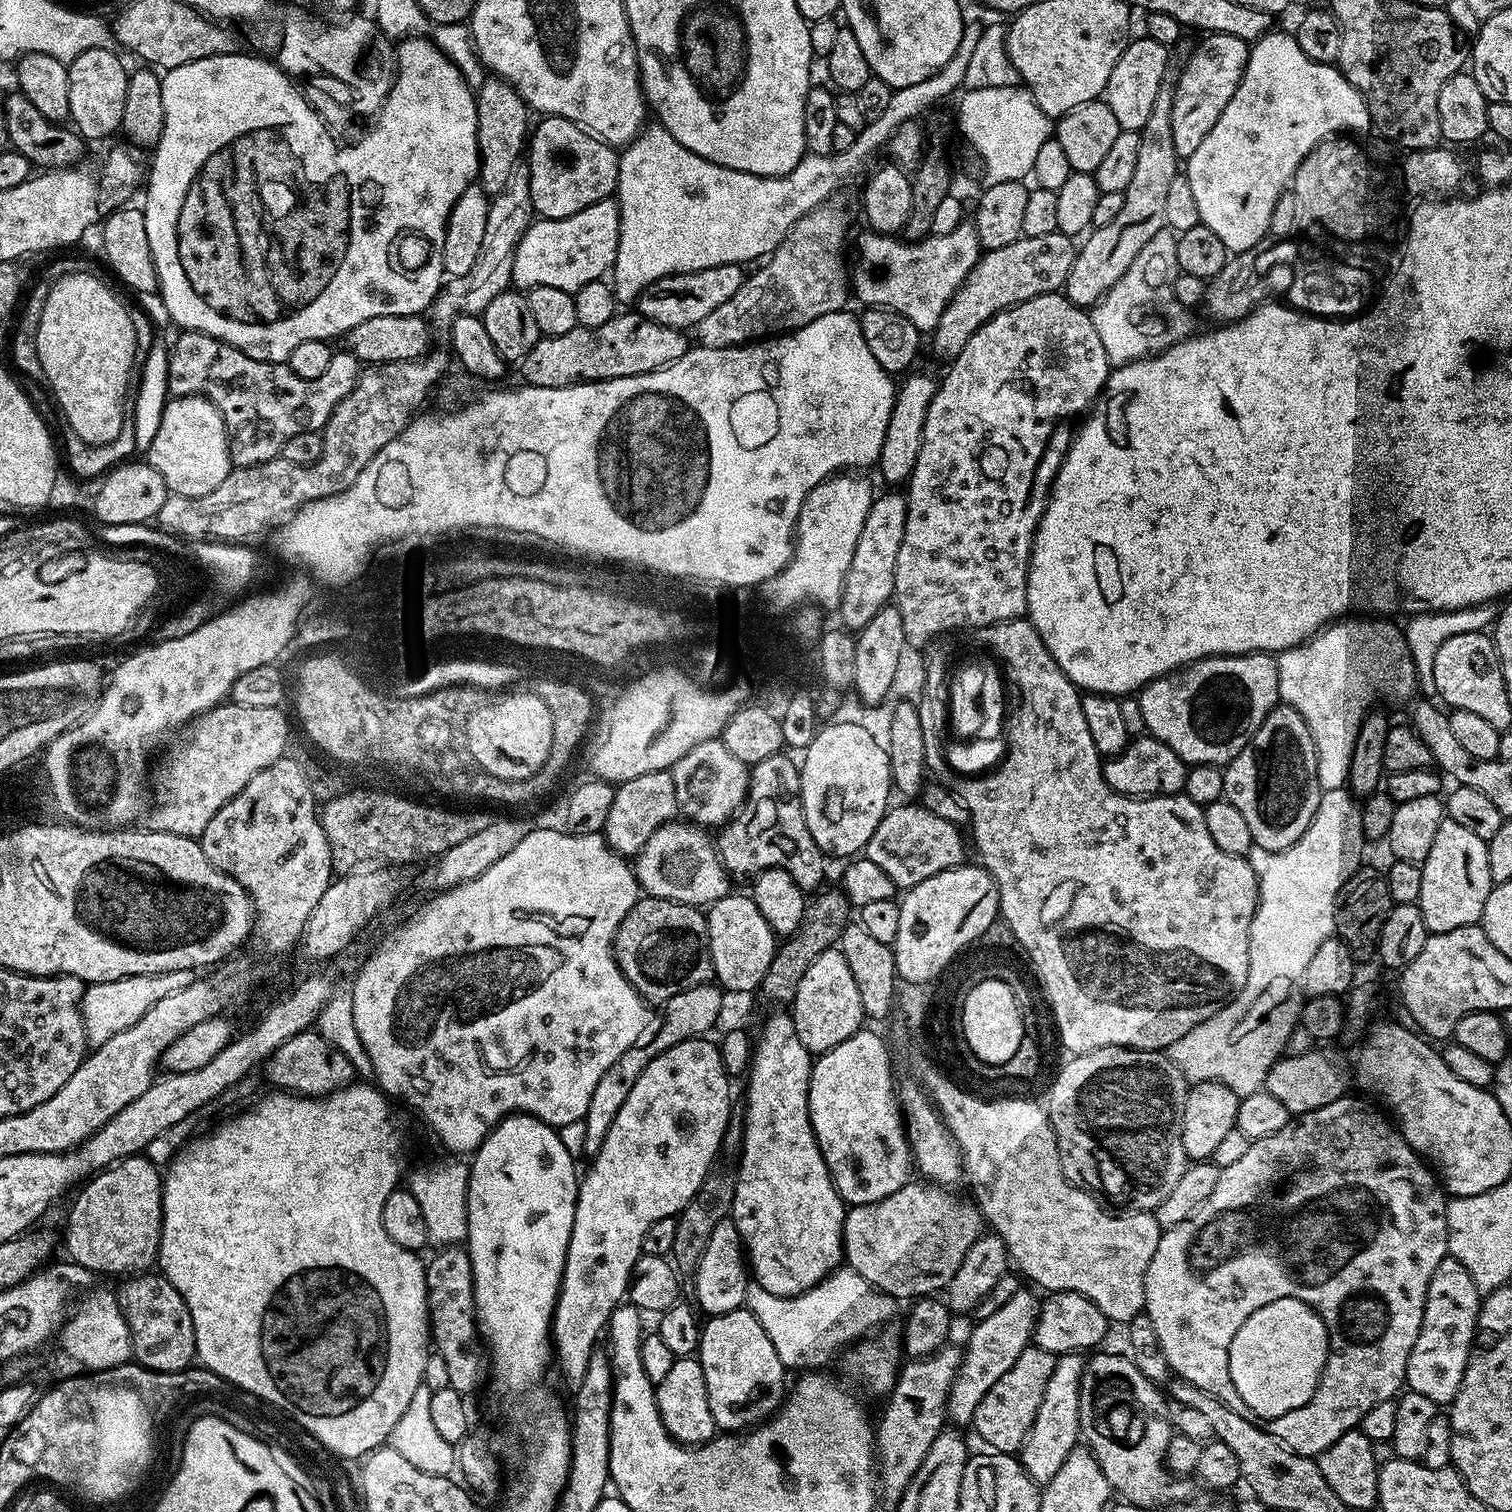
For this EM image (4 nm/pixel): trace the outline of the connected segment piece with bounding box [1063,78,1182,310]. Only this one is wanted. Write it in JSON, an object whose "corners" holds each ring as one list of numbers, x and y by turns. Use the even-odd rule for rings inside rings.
{"corners":[[1165,78,1154,97,1150,118,1146,118,1146,126,1139,130,1138,163,1134,166,1130,186,1126,186,1124,191,1122,210,1118,210,1118,215,1108,225,1092,228,1083,237,1084,244,1082,240,1077,247,1074,266,1070,266,1070,274,1063,286,1070,303,1085,310,1092,308,1122,278,1134,258,1138,257,1138,252,1166,228,1166,194,1170,182,1174,182,1182,168,1181,157,1177,156,1174,146,1174,128,1170,123,1173,110,1174,84]]}

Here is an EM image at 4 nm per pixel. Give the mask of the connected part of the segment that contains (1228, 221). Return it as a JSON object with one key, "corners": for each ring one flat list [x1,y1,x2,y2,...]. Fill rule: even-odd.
{"corners":[[1291,31,1267,32,1251,45,1240,85,1234,90,1234,98,1226,102,1222,118,1218,118,1214,130,1202,138,1202,146,1187,157,1186,175,1201,224,1218,234,1229,253,1253,251,1255,244,1269,235,1274,206,1291,185,1292,177,1310,150,1337,134,1356,134,1352,132,1364,132,1372,127,1372,116,1362,94,1340,73,1339,67,1306,58]]}

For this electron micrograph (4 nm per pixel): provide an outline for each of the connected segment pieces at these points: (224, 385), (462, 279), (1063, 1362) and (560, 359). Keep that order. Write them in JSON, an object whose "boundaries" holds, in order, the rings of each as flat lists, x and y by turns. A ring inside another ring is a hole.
{"boundaries":[[[184,330,181,331,179,335,180,337,172,344,172,353,168,356,168,388,172,391,171,395,173,397,204,396,220,411,224,419,224,424,228,428,228,449,230,450,230,458,232,459,233,465,238,468,253,468,255,464,264,464,267,460,275,460,283,453,286,442,290,442,290,438,294,438,296,434,320,432,324,429,326,422,330,418,330,414,334,414,338,402,342,402,342,398,346,398,346,394,350,394,350,390,354,390,356,379,360,377,362,371,360,361,355,360,348,351,336,350,333,351,332,357,330,358,330,367,326,369,326,374,321,374,319,378,298,378,298,374,294,374,294,370,290,370,287,363,271,364,269,360,255,360,246,354,242,354,242,350,238,350,234,346,230,346,226,342,214,338,210,334]],[[521,162,510,174,510,182,506,182,503,190,489,203,486,234,482,238,482,250,478,250,478,262,474,262,474,267,467,274,451,277,437,294,430,312,431,315,436,315,438,323,448,326,456,316,480,316,486,306,490,306,491,300,498,298,498,294,509,291,516,247,533,219,528,165]],[[1066,1352,1056,1356,1054,1374,1050,1374,1050,1382,1046,1382,1046,1394,1042,1394,1042,1406,1038,1406,1038,1414,1034,1418,1034,1426,1030,1426,1028,1436,1022,1442,1018,1459,1020,1465,1026,1470,1026,1474,1037,1486,1043,1486,1058,1474,1062,1462,1081,1443,1080,1430,1080,1379,1084,1377,1085,1357,1078,1352]],[[624,310,603,326,577,326,570,334,541,336,534,350,519,361,518,368,524,375,523,383,533,388,565,388,595,380,630,378,678,362,690,347,690,340,684,336,681,329,662,326,635,310]]]}

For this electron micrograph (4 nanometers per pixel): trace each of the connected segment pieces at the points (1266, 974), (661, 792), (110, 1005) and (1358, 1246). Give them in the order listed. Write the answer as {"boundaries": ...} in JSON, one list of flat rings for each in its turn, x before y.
{"boundaries":[[[1347,787,1324,792,1310,826,1306,826,1298,842,1281,852,1255,846,1249,850,1246,859,1258,878,1260,901,1256,903,1256,913,1250,926,1246,986,1242,986,1240,993,1218,1015,1194,1026,1190,1034,1182,1034,1182,1038,1178,1038,1178,1042,1166,1050,1166,1055,1192,1084,1219,1080,1221,1084,1230,1086,1236,1096,1243,1098,1265,1087,1269,1070,1285,1055,1288,1039,1299,1025,1300,1009,1304,1007,1306,999,1302,982,1307,963,1314,958,1318,946,1322,946,1322,942,1335,933,1338,894,1346,881,1362,868,1360,859,1364,856,1366,841,1361,811,1357,797]],[[671,771,630,778,616,788,614,806,610,806,610,814,606,814,602,829,604,841,619,856,635,858,642,846,650,842,650,834,654,834,654,830,658,830,663,824,673,823,679,811,678,794,674,794,674,778]],[[170,970,153,976,127,976,114,982,87,985,80,1000,80,1013,89,1045,95,1046,114,1038,114,1034,122,1034,122,1030,134,1026,134,1022,138,1022,138,1018,142,1018,142,1014,154,1006,154,1002,162,1002,166,994,175,994,196,979,198,976,193,970]],[[1345,1094,1326,1106,1315,1108,1313,1112,1297,1115,1282,1130,1278,1130,1278,1134,1251,1141,1246,1155,1239,1162,1222,1169,1218,1186,1214,1186,1214,1194,1210,1194,1210,1198,1199,1210,1186,1218,1186,1222,1178,1222,1178,1226,1161,1231,1158,1250,1154,1250,1154,1258,1150,1258,1150,1266,1146,1270,1144,1312,1150,1322,1154,1322,1154,1331,1158,1333,1158,1342,1162,1346,1162,1354,1166,1354,1169,1369,1179,1379,1206,1390,1206,1394,1218,1398,1218,1402,1230,1406,1234,1414,1242,1414,1242,1418,1247,1420,1253,1419,1252,1412,1246,1402,1242,1402,1242,1394,1234,1390,1228,1365,1230,1342,1234,1342,1234,1334,1238,1334,1242,1322,1246,1322,1246,1318,1250,1318,1254,1310,1262,1310,1262,1306,1278,1302,1278,1298,1298,1298,1309,1304,1323,1318,1324,1325,1328,1327,1328,1361,1324,1364,1316,1393,1310,1398,1310,1402,1306,1402,1306,1406,1290,1410,1290,1414,1282,1414,1266,1424,1268,1432,1274,1434,1274,1438,1286,1442,1290,1450,1303,1456,1319,1457,1320,1453,1334,1446,1334,1442,1338,1442,1342,1434,1353,1431,1366,1410,1378,1406,1378,1402,1393,1399,1405,1387,1406,1362,1410,1358,1410,1350,1414,1350,1414,1342,1422,1326,1430,1278,1434,1270,1438,1270,1438,1262,1442,1262,1442,1258,1448,1255,1449,1197,1437,1173,1406,1143,1399,1127,1383,1111,1380,1112,1355,1100,1351,1094]]]}

